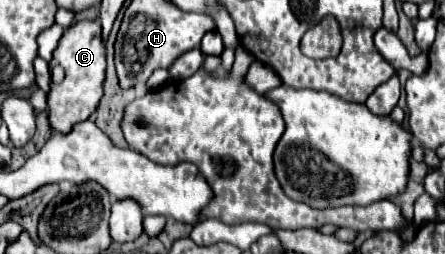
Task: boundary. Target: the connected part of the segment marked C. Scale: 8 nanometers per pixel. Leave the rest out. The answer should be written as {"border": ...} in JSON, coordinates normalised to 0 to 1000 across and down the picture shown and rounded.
{"border":[[[182,83],[155,106],[137,146],[133,185],[119,201],[110,272],[124,256],[142,264],[146,311],[106,366],[110,500],[119,524],[155,524],[173,484],[200,469],[231,374],[227,343],[236,311],[236,177],[227,154],[227,106],[213,83]]]}

